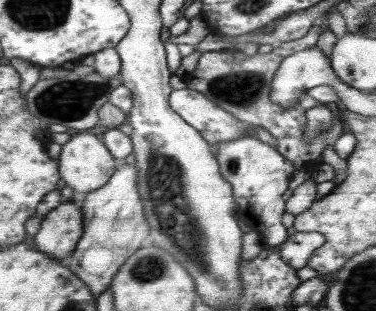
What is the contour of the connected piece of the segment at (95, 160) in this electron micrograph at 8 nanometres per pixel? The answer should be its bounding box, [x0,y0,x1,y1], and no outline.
[57,131,118,193]

